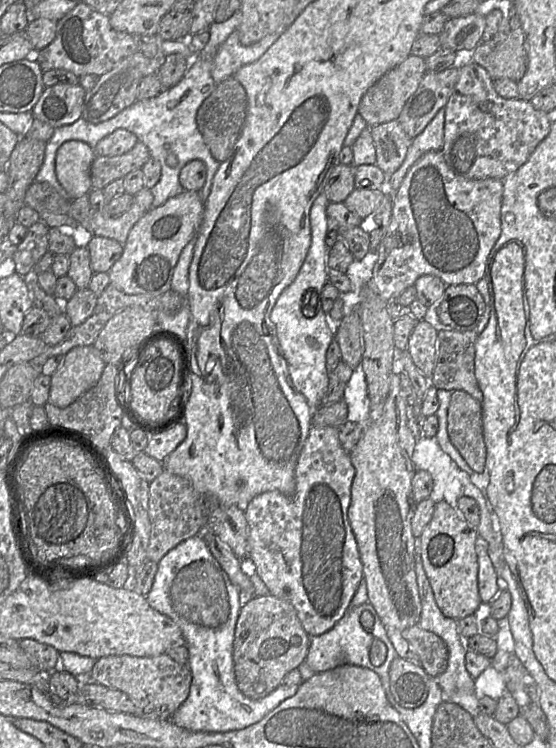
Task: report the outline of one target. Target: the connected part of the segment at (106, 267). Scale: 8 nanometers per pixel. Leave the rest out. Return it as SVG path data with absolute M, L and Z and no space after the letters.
M87 236L85 239L93 273L108 272L122 255L124 245L116 240L99 236Z

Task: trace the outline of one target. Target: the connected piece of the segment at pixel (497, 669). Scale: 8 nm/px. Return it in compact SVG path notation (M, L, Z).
M507 617L497 622L498 632L494 635L497 653L491 665L474 679L475 696L477 699L488 696L497 701L510 692L522 714L522 709L532 701L525 686L534 679L515 654L515 641Z

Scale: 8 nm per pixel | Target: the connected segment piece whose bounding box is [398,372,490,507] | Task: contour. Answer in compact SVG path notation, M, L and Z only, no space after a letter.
M405 372L398 374L401 380L402 387L407 393L407 421L408 428L416 439L415 447L412 454L412 462L417 469L425 470L430 473L434 482L434 490L429 498L433 498L437 501L445 501L452 507L456 507L457 501L460 497L464 496L463 490L468 484L476 486L486 497L486 489L490 482L490 475L485 470L482 473L473 472L468 474L462 471L457 464L447 455L439 446L435 436L426 437L420 430L422 414L419 409L414 408L416 401L416 394L413 390L413 386L408 375Z

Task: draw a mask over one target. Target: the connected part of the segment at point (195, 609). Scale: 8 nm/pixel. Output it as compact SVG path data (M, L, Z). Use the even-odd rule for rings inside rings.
M202 535L181 542L158 562L154 583L146 599L152 608L178 624L189 652L190 692L169 718L176 726L193 732L242 730L262 720L281 702L297 693L299 685L282 684L266 697L253 700L239 690L233 650L244 598L212 555Z

